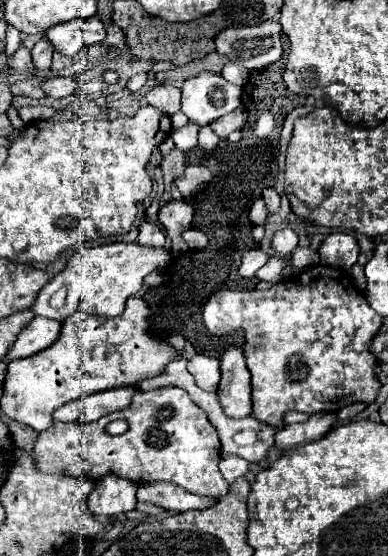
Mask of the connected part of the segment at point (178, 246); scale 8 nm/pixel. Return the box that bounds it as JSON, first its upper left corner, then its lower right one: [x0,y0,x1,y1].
[158,200,194,256]

